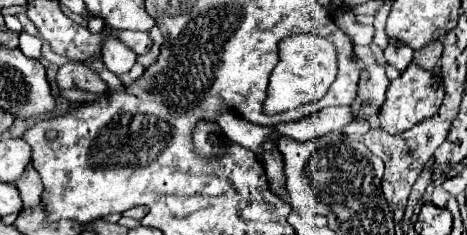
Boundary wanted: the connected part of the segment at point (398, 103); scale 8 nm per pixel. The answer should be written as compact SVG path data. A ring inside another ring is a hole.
M412 62L396 80L392 80L386 92L386 102L380 110L380 128L384 128L388 134L400 134L412 128L412 124L418 124L420 120L434 116L444 100L444 86L432 86L432 78L436 74L436 70L426 70Z

